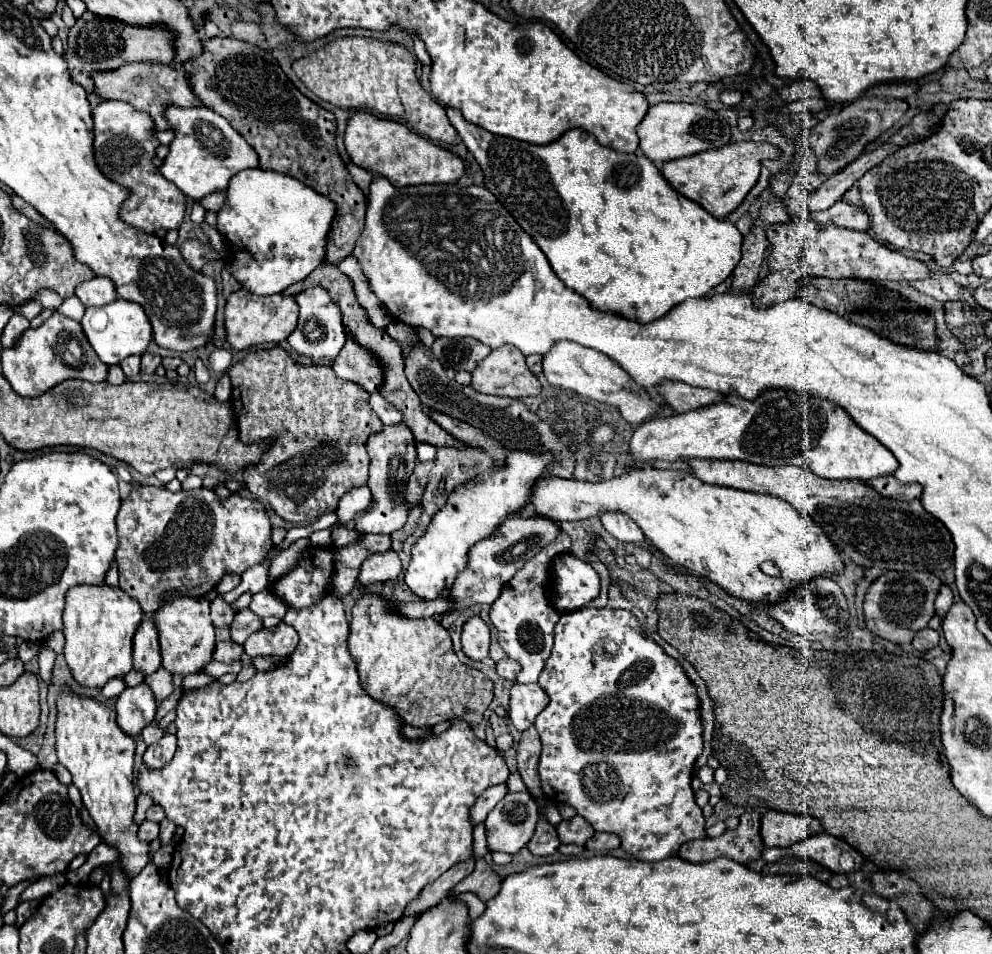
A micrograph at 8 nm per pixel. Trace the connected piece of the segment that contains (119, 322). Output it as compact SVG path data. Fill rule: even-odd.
M120 298L114 300L112 304L106 304L106 306L86 308L82 318L82 328L84 334L88 336L88 342L92 344L94 352L98 354L98 358L104 364L108 364L108 366L110 364L120 364L124 358L128 358L132 354L144 354L148 344L152 342L152 328L150 328L148 316L142 312L142 308L136 302L128 302L128 300L120 300ZM94 313L95 319L97 313L101 314L102 318L104 318L102 329L102 323L98 325L99 328L97 328L97 325L92 326Z

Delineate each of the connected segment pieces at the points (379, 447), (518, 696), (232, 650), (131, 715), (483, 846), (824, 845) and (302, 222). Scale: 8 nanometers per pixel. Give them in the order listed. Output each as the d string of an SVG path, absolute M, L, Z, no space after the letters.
M404 424L384 426L382 432L372 432L366 440L366 450L370 454L370 478L368 488L372 492L372 508L356 520L356 530L364 534L392 534L406 524L408 508L404 508L404 490L412 476L416 464L416 440Z
M514 684L510 690L508 716L518 732L530 728L536 716L548 706L548 694L534 684Z
M216 642L212 658L218 660L218 662L224 662L224 664L232 664L232 662L240 662L242 654L244 654L244 648L240 644L234 644L234 642Z
M146 684L126 688L116 702L116 722L132 738L142 732L156 716L156 700Z
M484 822L478 824L473 830L473 857L484 857L488 852L486 830Z
M820 832L818 836L808 836L806 840L790 846L790 848L766 848L762 858L766 862L778 862L786 856L804 856L810 858L818 864L822 864L824 868L828 868L834 874L840 874L840 852L850 850L850 846L846 842L842 842L840 838L828 834L828 832Z
M248 168L230 178L228 184L228 200L218 212L218 232L228 238L234 248L234 258L226 262L226 268L232 272L236 280L240 280L242 288L258 294L278 294L294 282L304 280L326 256L326 234L330 230L330 220L334 216L334 202L318 196L312 188L304 186L302 182L282 176L272 170L262 168Z

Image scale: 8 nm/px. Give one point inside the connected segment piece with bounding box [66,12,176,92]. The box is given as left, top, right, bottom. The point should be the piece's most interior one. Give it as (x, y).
(94, 43)

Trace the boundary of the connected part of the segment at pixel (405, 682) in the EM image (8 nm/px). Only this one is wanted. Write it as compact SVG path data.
M364 592L354 608L352 622L348 634L348 652L356 662L362 688L376 700L390 704L398 710L400 718L410 726L434 726L446 720L464 720L470 726L478 726L484 718L488 704L492 702L492 682L476 668L464 666L454 648L450 634L444 632L442 624L434 618L418 618L418 620L402 620L402 616L390 616L382 604L386 596Z

